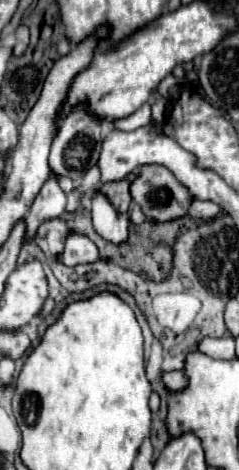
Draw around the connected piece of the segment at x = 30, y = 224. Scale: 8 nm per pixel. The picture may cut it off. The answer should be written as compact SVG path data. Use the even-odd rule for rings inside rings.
M55 180L45 182L45 186L39 190L29 214L25 216L25 238L23 238L23 242L33 240L37 234L37 228L43 222L59 218L65 212L65 202L67 202L67 196L59 188L59 184Z

